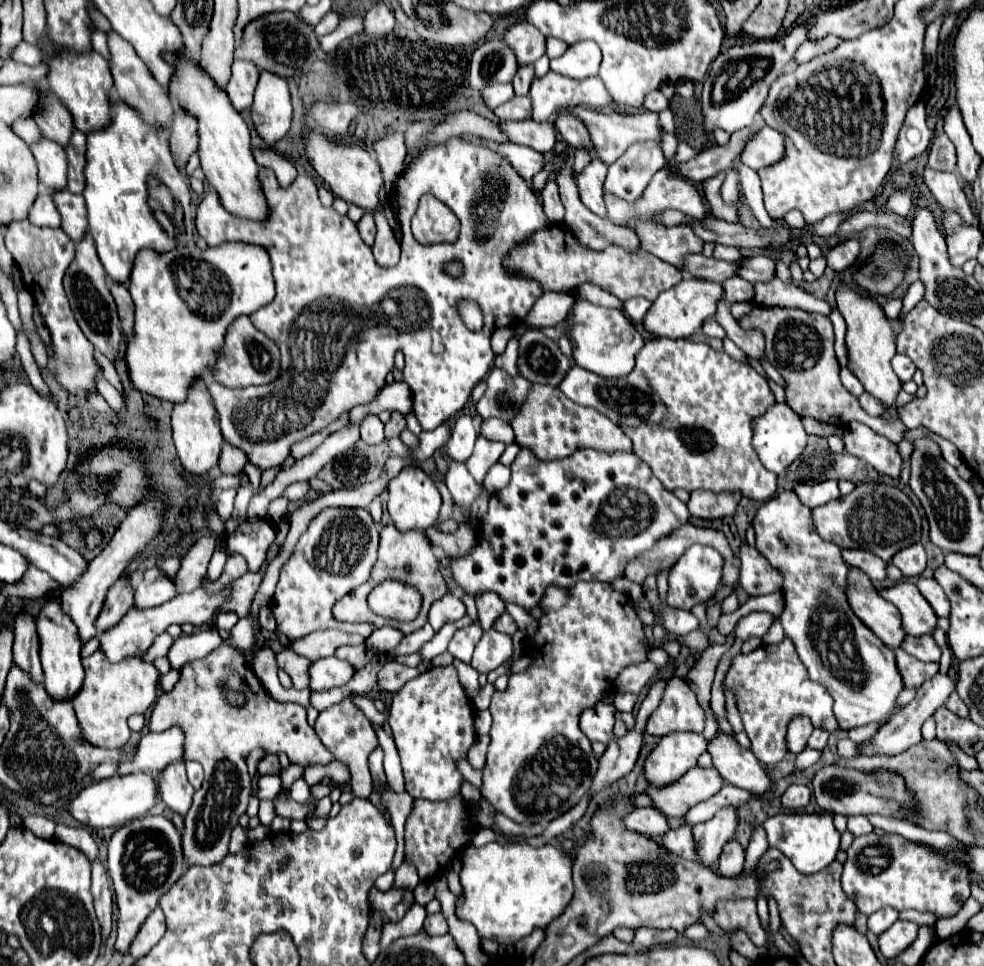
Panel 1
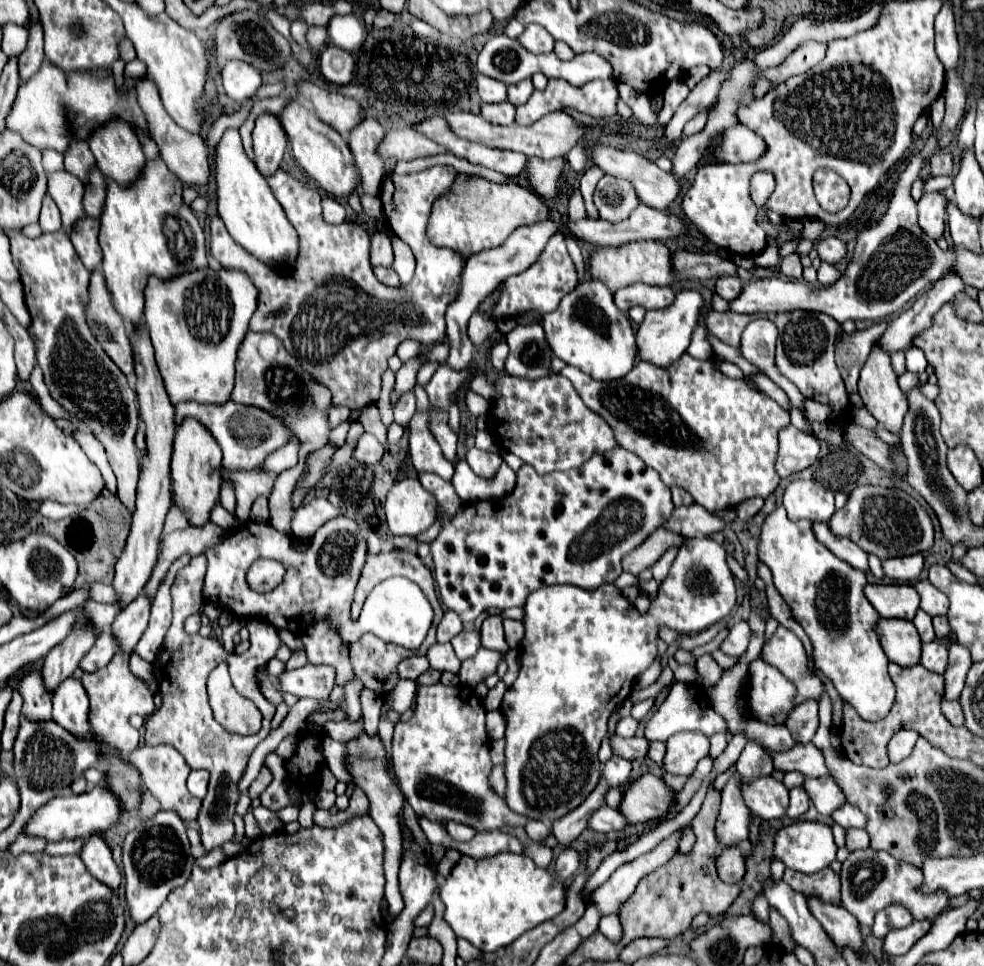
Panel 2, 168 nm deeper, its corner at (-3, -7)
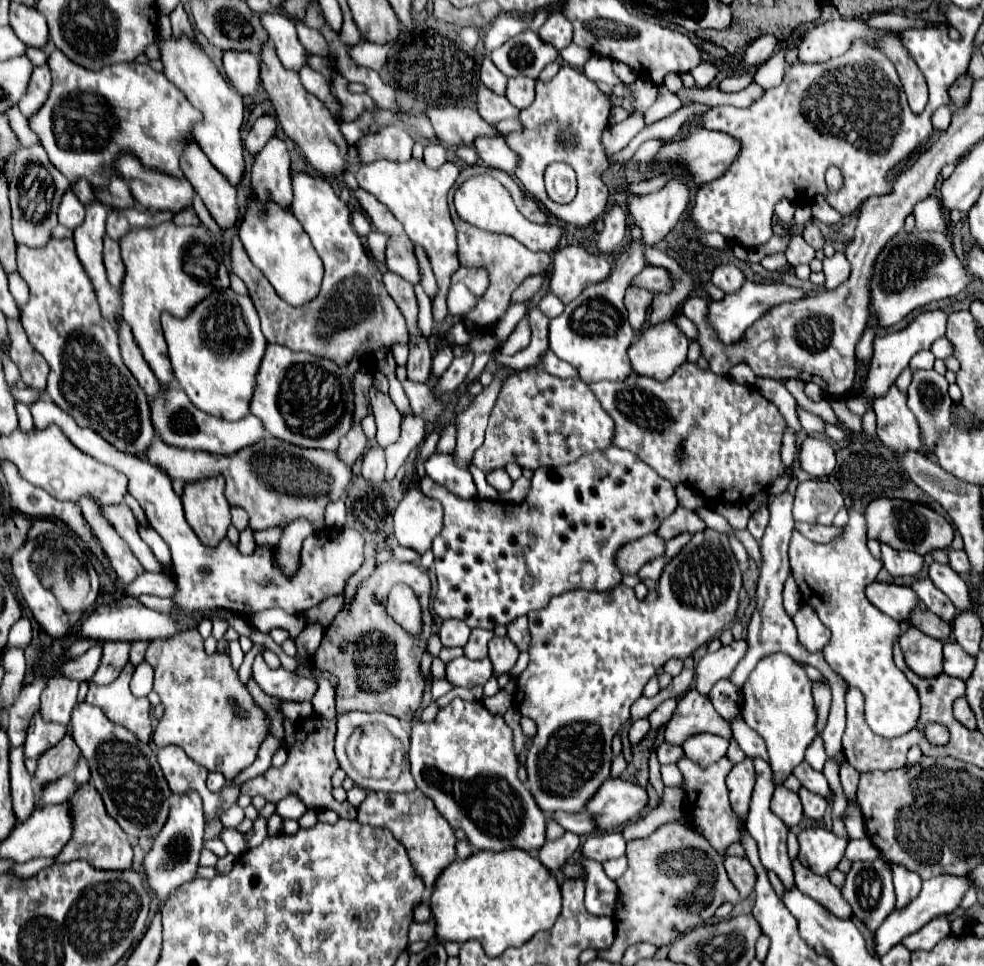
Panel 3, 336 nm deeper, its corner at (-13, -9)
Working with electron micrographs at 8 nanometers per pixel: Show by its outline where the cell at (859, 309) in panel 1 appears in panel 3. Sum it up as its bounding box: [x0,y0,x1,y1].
[874,386,922,454]

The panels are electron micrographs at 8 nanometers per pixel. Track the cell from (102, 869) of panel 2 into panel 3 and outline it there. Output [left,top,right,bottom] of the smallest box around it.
[54,782,132,870]

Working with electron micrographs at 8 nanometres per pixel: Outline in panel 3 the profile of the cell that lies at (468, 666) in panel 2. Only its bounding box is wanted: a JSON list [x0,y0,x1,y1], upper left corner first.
[446,656,492,688]

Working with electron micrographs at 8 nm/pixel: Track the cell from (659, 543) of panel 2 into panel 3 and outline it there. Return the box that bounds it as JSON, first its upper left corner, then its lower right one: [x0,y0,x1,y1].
[616,534,664,574]

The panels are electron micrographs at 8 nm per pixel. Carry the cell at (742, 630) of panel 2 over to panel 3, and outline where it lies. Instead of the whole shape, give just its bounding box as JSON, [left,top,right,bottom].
[696,640,746,696]

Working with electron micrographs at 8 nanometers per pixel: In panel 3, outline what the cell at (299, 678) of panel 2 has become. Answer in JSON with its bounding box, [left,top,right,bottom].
[254,656,316,702]

